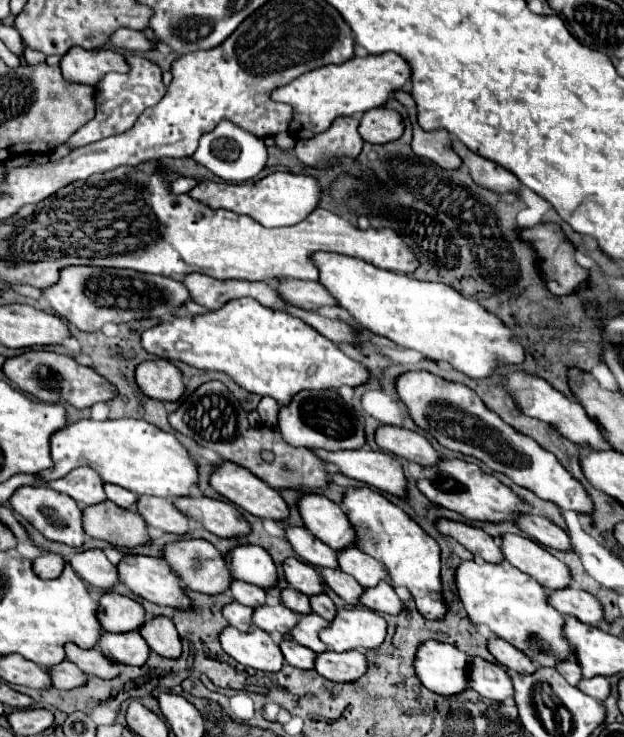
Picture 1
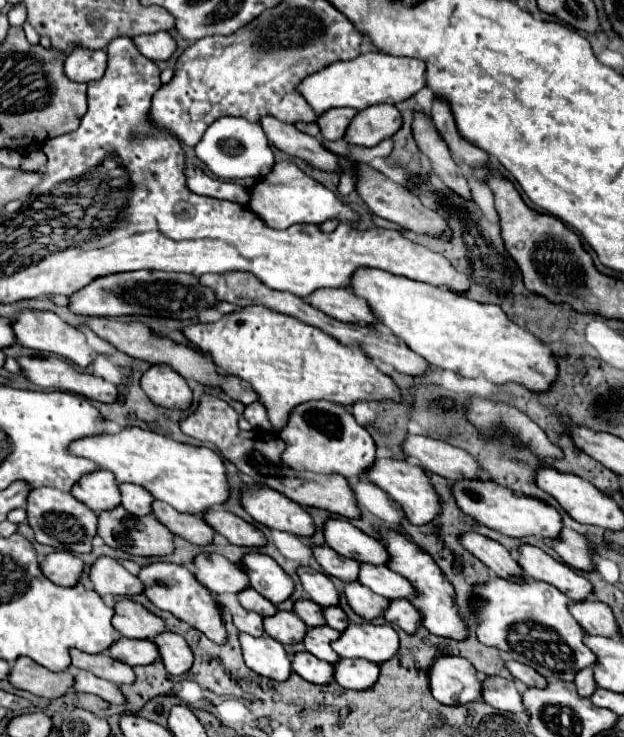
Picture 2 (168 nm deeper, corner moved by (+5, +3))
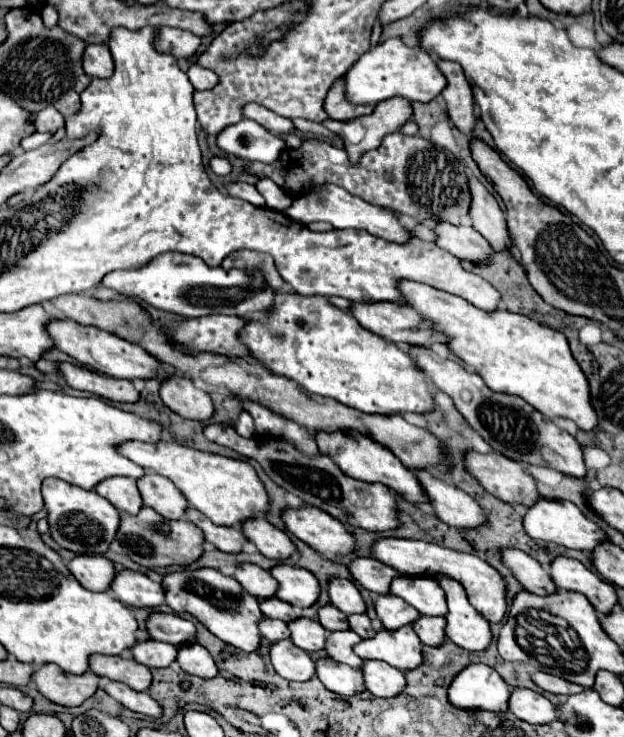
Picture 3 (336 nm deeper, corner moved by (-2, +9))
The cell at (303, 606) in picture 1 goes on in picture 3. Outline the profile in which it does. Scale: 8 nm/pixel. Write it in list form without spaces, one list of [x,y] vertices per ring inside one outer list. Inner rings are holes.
[[[323,605],[317,613],[319,623],[329,629],[329,631],[339,631],[339,629],[349,629],[347,625],[347,615],[341,613],[339,609],[335,609],[333,605]]]

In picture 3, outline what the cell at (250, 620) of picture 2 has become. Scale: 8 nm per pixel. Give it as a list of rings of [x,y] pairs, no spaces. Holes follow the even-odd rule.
[[[263,617],[259,623],[259,631],[263,637],[267,637],[271,643],[275,641],[281,641],[281,639],[287,639],[287,623],[279,621],[279,619],[269,619],[269,617]]]

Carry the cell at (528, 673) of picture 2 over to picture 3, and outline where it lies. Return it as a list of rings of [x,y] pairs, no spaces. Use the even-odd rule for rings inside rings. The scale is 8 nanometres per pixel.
[[[533,671],[531,679],[543,691],[551,691],[551,693],[557,693],[557,695],[571,695],[571,693],[581,693],[583,691],[581,685],[569,683],[569,681],[561,679],[561,677],[555,677],[555,675],[549,675],[549,673],[543,673],[543,671]]]

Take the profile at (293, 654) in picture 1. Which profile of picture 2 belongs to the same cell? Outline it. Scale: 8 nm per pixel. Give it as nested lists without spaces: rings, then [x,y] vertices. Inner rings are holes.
[[[306,651],[294,655],[292,669],[300,677],[316,685],[328,685],[334,681],[334,667],[330,663],[324,663],[322,659],[316,659],[312,653],[306,653]]]

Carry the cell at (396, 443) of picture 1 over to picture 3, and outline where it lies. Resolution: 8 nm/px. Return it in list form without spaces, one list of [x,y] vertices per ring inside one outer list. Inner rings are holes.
[[[465,453],[465,469],[475,477],[491,495],[511,505],[533,505],[541,499],[533,477],[523,471],[515,461],[499,453]]]

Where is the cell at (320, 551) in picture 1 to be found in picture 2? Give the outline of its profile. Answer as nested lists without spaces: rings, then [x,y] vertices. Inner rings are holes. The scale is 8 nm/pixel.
[[[314,547],[314,557],[322,565],[326,575],[332,575],[332,577],[336,577],[340,581],[348,581],[348,583],[358,581],[360,563],[356,563],[354,559],[342,557],[330,547]]]

